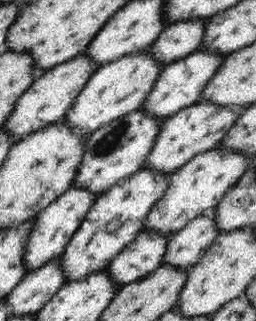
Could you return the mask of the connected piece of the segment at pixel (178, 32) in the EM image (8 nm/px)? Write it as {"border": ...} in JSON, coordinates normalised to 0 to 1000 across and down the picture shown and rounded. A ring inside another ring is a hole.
{"border":[[[738,56],[660,72],[578,153],[652,202],[785,150],[816,56]]]}

